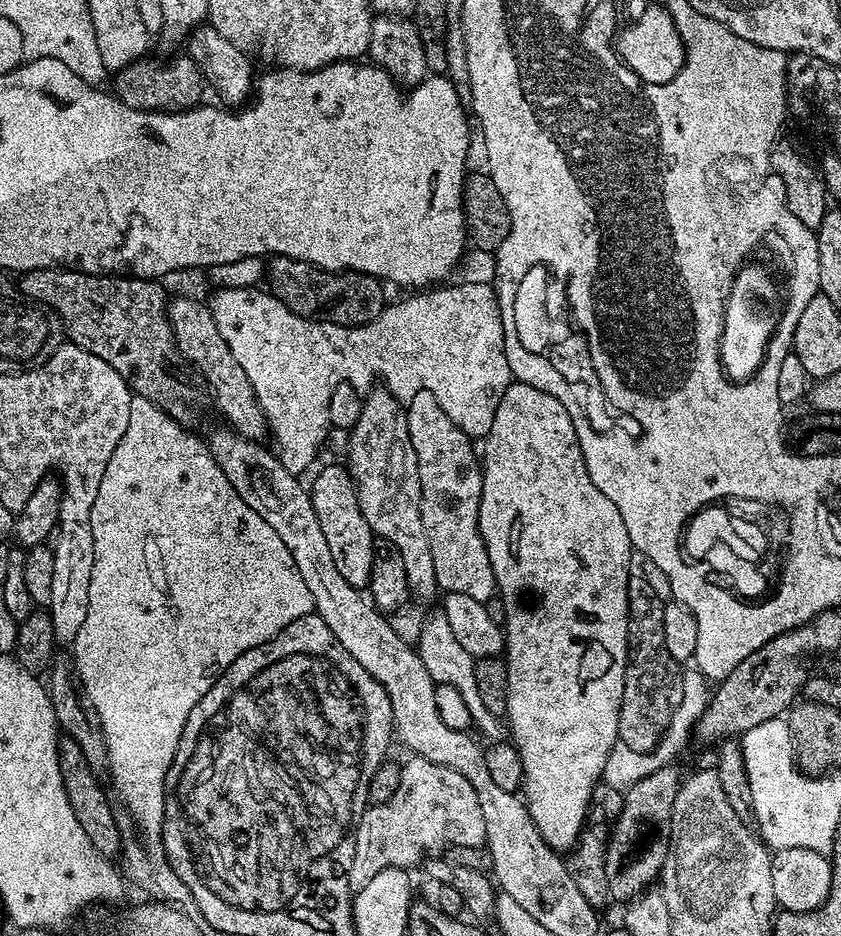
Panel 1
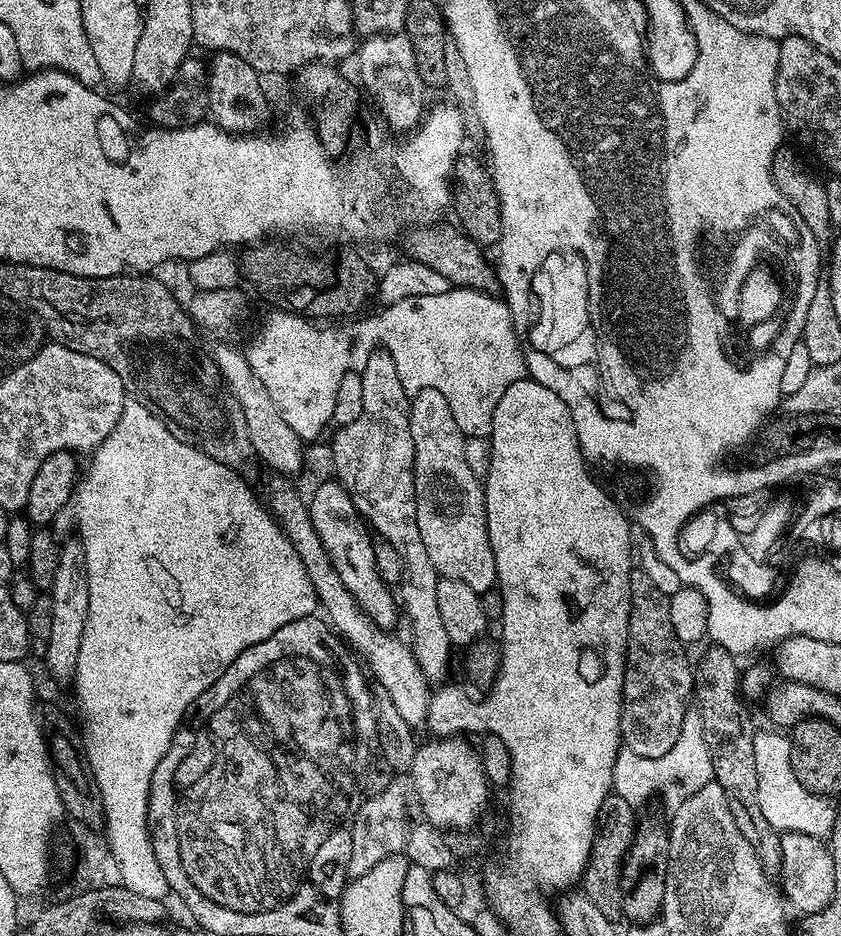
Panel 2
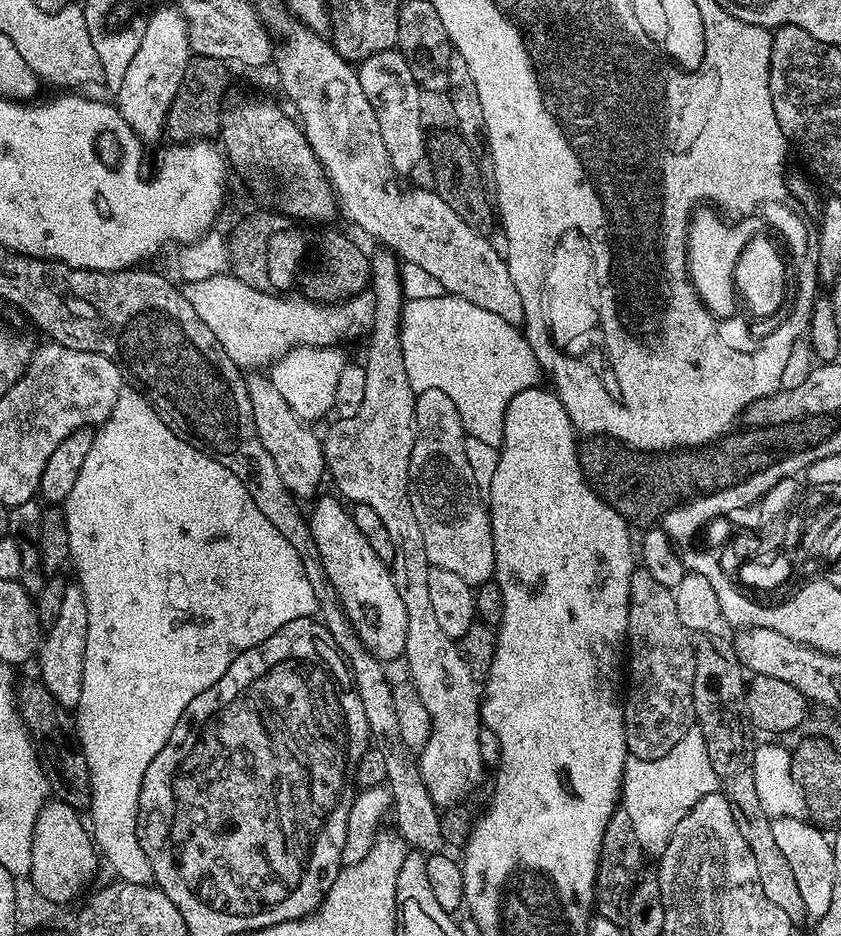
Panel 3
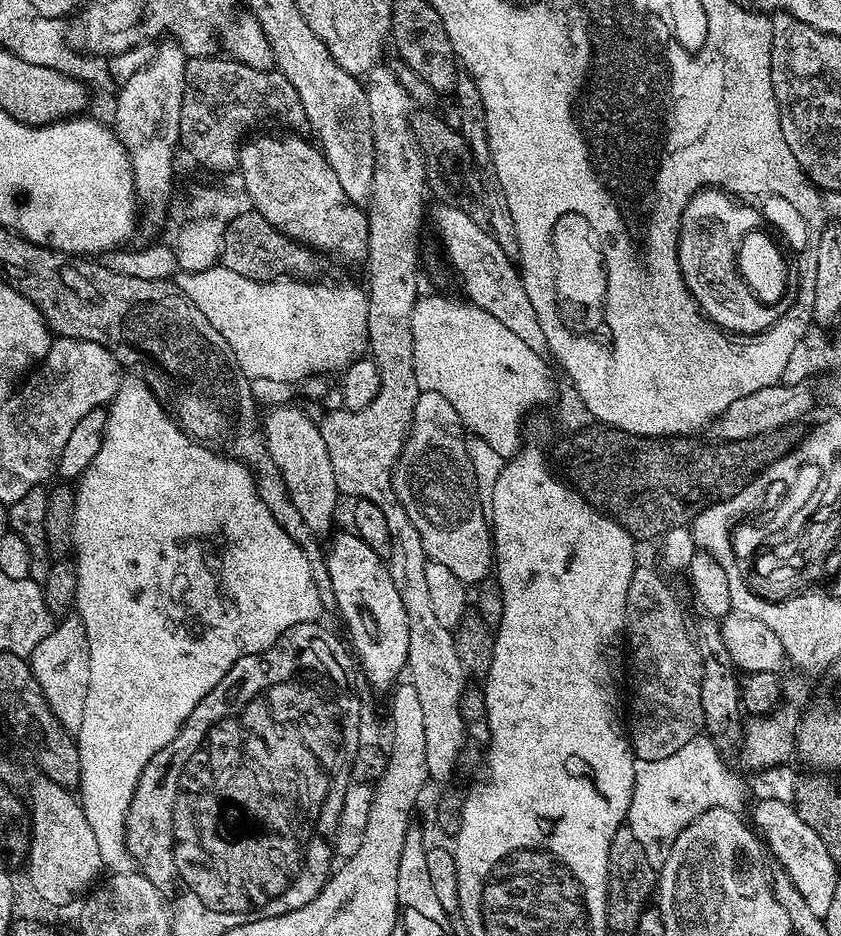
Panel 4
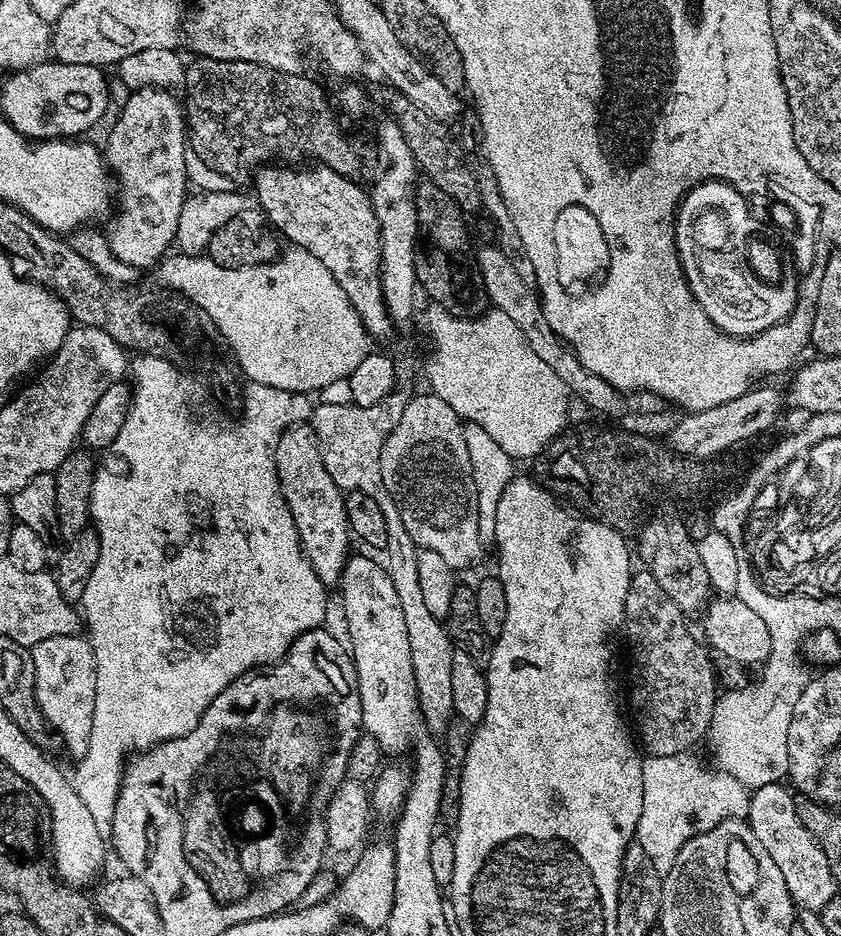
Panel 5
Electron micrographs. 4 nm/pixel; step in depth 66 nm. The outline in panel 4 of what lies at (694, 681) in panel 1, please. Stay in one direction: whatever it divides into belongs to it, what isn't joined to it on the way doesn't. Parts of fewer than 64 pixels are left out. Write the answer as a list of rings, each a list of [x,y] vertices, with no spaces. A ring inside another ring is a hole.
[[[701,734],[686,742],[682,750],[674,750],[670,758],[662,758],[658,762],[636,761],[634,794],[626,827],[634,830],[634,838],[638,838],[653,866],[666,862],[678,834],[682,834],[694,818],[706,814],[706,810],[725,808],[740,812],[743,809],[746,786],[724,765],[715,743],[715,739]]]

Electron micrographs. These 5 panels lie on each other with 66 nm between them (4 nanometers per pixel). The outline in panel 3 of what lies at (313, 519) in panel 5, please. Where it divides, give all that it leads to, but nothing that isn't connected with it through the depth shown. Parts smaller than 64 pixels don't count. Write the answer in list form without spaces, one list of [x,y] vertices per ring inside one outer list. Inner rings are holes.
[[[249,375],[247,382],[250,406],[254,406],[254,426],[258,430],[258,438],[262,438],[262,446],[266,446],[270,458],[274,458],[274,466],[278,466],[278,474],[282,474],[282,482],[288,491],[301,501],[308,499],[311,501],[321,491],[320,483],[326,480],[324,446],[321,437],[318,432],[316,436],[315,430],[312,429],[315,427],[300,420],[298,414],[294,414],[294,410],[286,406],[286,398],[282,398],[282,394],[274,390],[271,379],[267,375]]]

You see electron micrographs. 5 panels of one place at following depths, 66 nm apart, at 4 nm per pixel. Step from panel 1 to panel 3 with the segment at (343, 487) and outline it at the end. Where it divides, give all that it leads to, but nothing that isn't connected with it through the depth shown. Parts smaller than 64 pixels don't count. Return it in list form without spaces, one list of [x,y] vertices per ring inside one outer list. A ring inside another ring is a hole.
[[[335,495],[323,496],[311,505],[312,516],[310,512],[308,528],[313,532],[322,564],[337,591],[340,604],[359,638],[377,659],[389,662],[395,656],[403,657],[406,606],[402,606],[402,598],[398,598],[398,586],[392,577],[392,569],[382,562],[382,558],[378,558],[378,554],[374,554],[370,542],[362,538],[362,530],[358,530],[349,505]]]

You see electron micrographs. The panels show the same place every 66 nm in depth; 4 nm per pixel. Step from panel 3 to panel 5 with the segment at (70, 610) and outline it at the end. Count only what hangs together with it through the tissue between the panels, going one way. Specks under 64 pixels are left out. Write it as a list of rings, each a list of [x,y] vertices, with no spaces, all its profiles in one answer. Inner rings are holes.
[[[80,634],[74,636],[55,636],[54,638],[46,638],[42,642],[31,645],[30,659],[36,678],[36,707],[39,708],[40,713],[44,715],[45,724],[48,725],[49,729],[51,729],[59,739],[60,736],[64,739],[64,748],[73,756],[73,758],[79,758],[86,755],[86,753],[88,753],[88,747],[90,746],[90,730],[92,729],[92,715],[94,714],[94,694],[96,693],[96,656],[92,653],[91,643],[89,643],[89,641]]]

